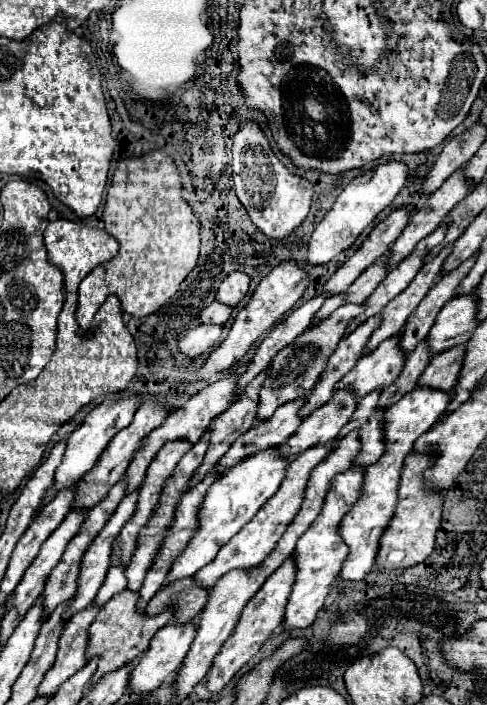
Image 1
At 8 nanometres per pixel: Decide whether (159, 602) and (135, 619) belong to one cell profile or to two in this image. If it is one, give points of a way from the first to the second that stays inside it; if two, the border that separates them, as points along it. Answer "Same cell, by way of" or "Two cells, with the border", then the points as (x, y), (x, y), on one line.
Two cells, with the border (145, 609), (147, 615), (159, 615), (159, 613), (162, 613), (165, 610), (170, 610)

